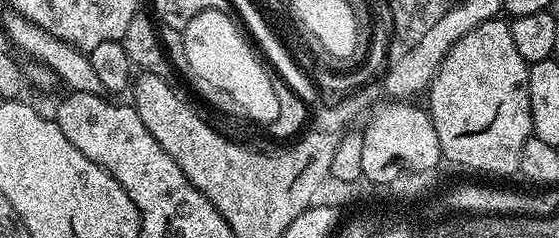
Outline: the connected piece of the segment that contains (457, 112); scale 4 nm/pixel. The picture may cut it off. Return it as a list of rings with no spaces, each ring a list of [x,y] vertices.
[[[496,17],[487,19],[481,25],[477,25],[465,37],[461,37],[448,49],[447,55],[443,58],[443,63],[439,71],[435,74],[435,79],[426,92],[425,102],[426,110],[429,112],[433,121],[433,129],[437,129],[437,141],[439,148],[443,150],[443,159],[446,162],[456,163],[459,167],[468,167],[471,171],[488,171],[491,175],[515,175],[519,169],[519,158],[521,149],[527,139],[532,138],[531,130],[531,102],[529,101],[529,73],[531,72],[529,64],[517,53],[517,45],[513,42],[513,33],[511,32],[510,22],[506,18]]]

